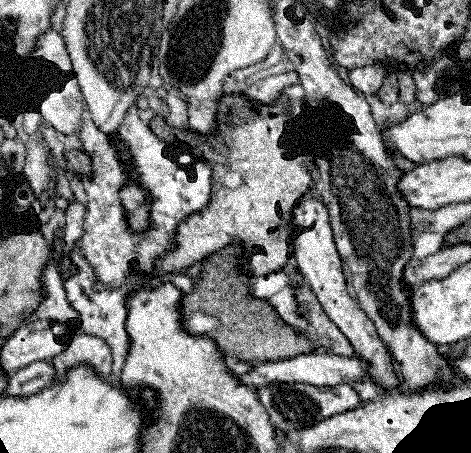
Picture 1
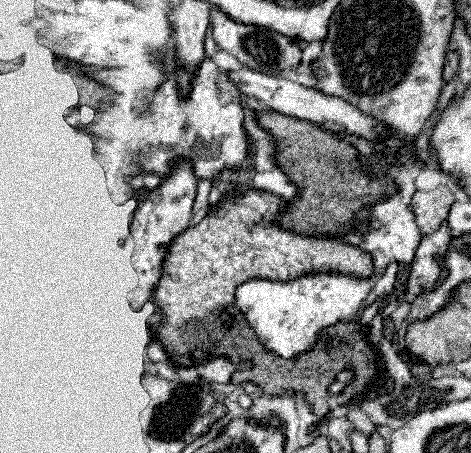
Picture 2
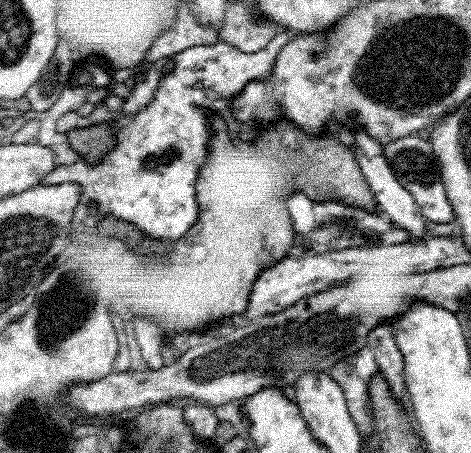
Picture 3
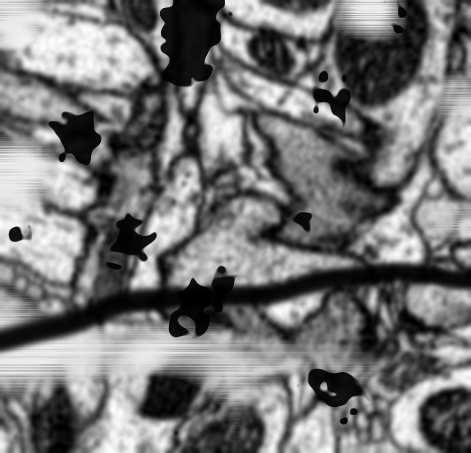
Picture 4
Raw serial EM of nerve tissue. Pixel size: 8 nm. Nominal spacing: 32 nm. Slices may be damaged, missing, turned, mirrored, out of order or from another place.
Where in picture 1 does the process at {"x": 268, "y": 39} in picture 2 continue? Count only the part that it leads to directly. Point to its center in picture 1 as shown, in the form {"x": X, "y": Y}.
{"x": 295, "y": 405}

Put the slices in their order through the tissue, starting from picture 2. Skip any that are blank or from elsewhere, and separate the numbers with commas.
2, 4, 3, 1

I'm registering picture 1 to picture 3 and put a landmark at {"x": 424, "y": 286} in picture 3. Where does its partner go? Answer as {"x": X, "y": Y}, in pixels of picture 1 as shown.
{"x": 397, "y": 339}

